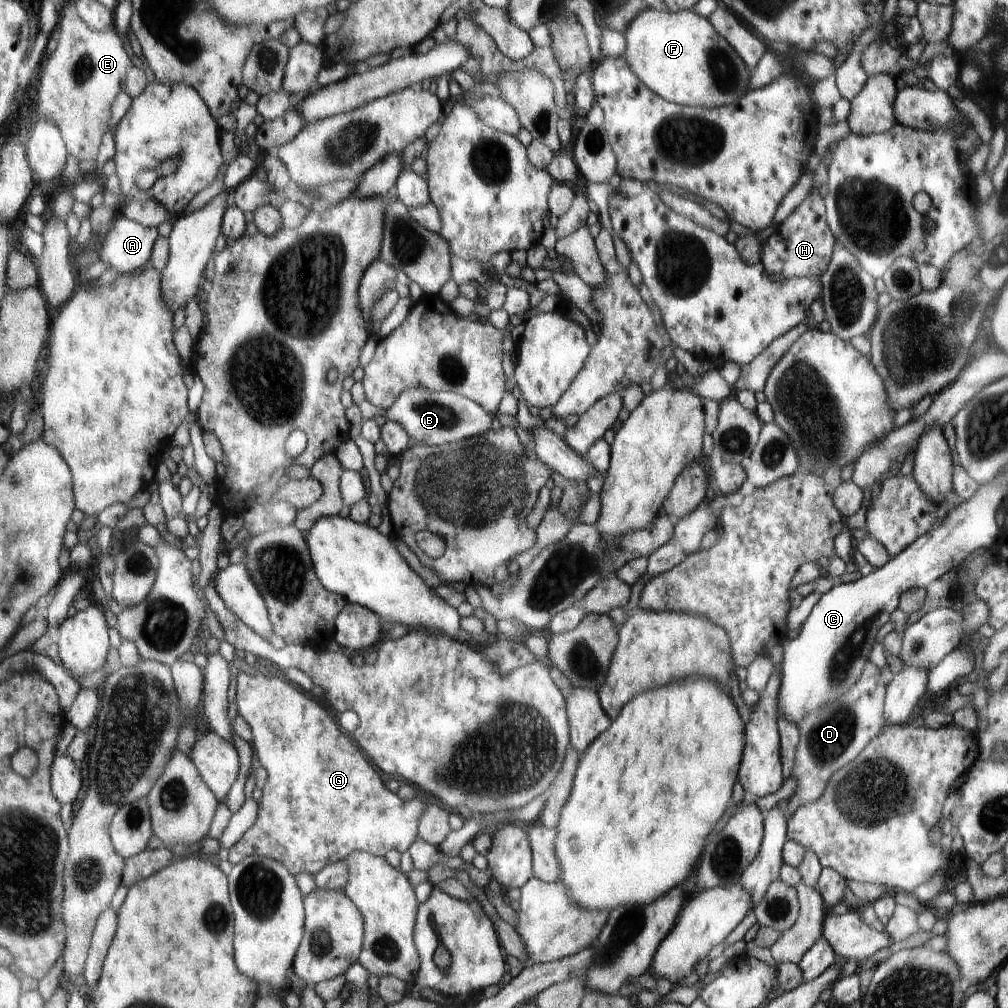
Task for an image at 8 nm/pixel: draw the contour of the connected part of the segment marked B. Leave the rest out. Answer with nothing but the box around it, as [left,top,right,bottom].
[384,387,492,446]

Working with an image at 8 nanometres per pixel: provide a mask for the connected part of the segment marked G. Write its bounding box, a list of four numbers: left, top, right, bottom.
[229,668,426,877]

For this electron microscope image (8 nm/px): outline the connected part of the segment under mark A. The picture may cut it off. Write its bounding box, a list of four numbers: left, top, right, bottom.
[102,212,160,274]

